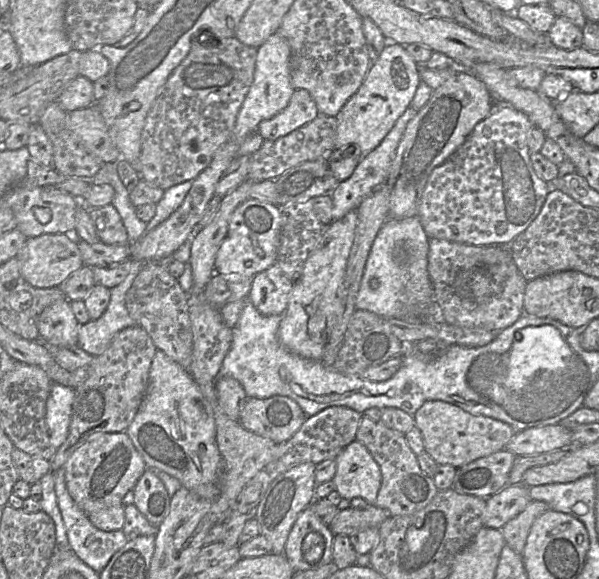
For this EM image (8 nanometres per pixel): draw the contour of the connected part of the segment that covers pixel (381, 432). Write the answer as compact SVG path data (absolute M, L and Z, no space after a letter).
M362 416L356 440L368 449L380 468L381 485L374 505L388 510L390 516L409 515L423 509L439 491L432 477L421 470L417 455L408 446L404 434L388 428L381 419Z

